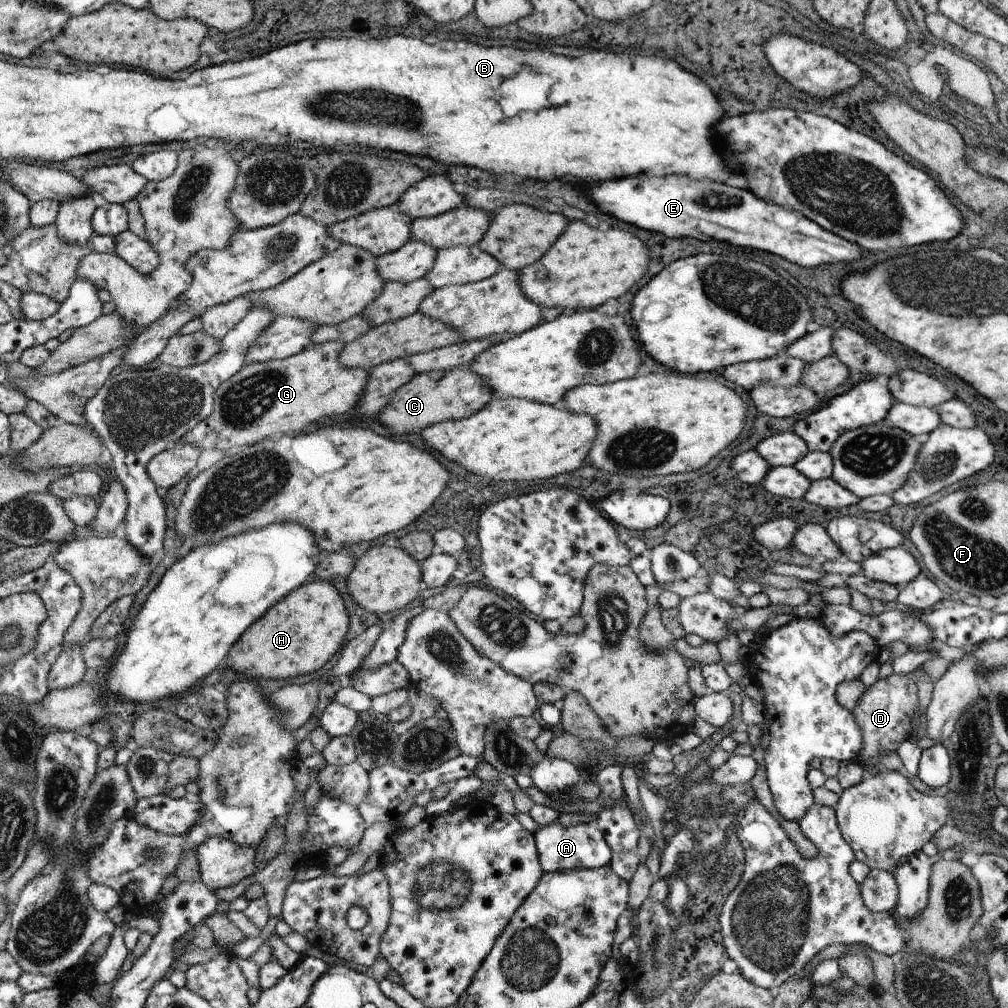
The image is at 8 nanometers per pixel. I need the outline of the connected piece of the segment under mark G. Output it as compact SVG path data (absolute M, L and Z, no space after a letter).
M332 340L311 344L289 358L246 365L217 389L213 415L186 432L181 440L197 445L201 451L229 453L261 443L268 436L274 438L274 434L296 434L312 422L353 413L365 396L371 373L366 368L342 365L340 356L344 350L342 342Z

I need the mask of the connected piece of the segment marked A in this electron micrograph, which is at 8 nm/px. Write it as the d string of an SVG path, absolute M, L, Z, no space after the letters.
M557 821L555 824L538 826L538 830L534 830L533 835L543 873L557 872L558 870L601 868L609 865L613 856L612 850L604 841L602 832L594 824L586 823L563 827Z

